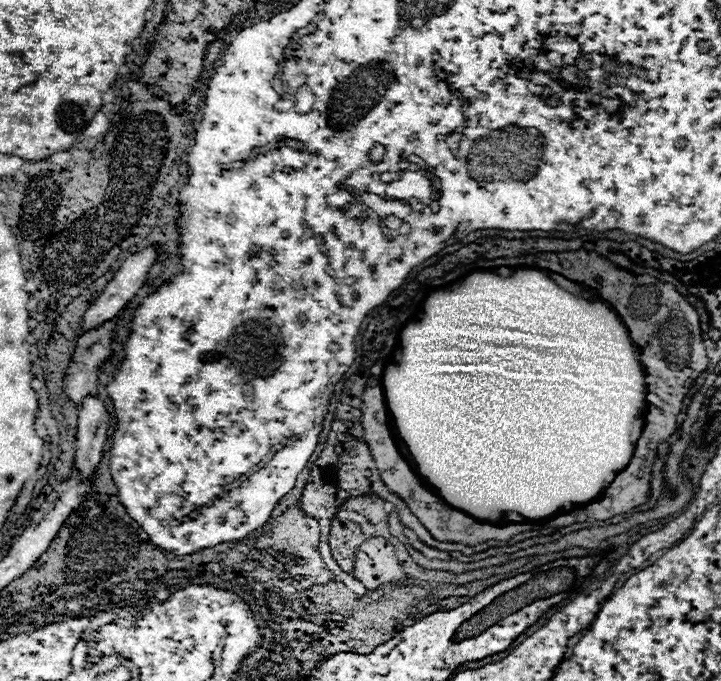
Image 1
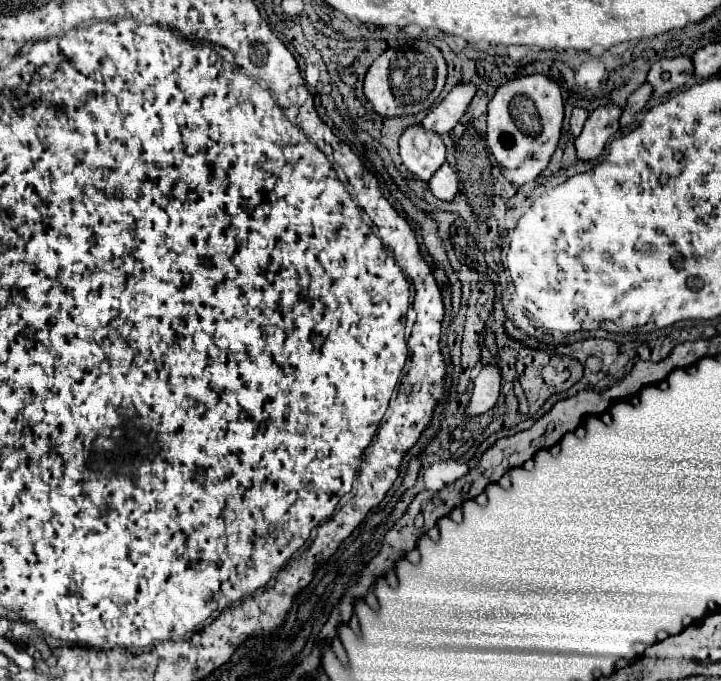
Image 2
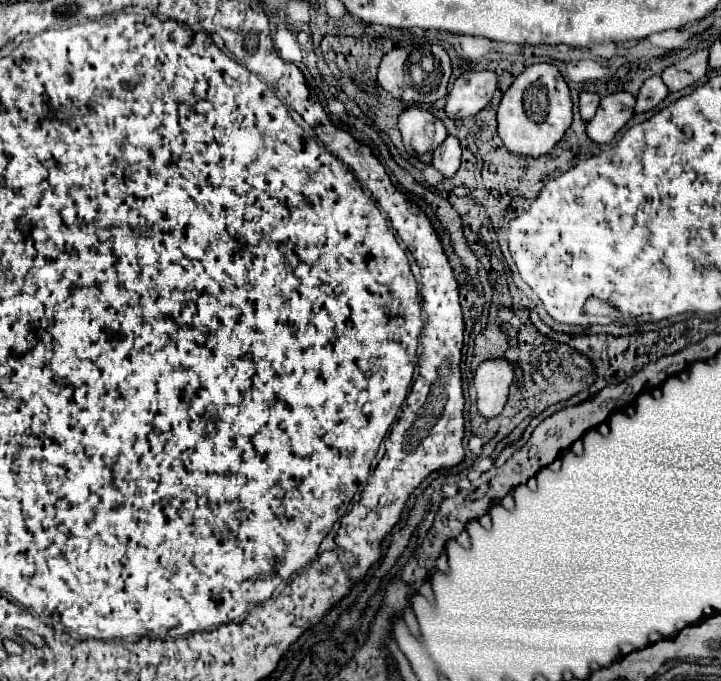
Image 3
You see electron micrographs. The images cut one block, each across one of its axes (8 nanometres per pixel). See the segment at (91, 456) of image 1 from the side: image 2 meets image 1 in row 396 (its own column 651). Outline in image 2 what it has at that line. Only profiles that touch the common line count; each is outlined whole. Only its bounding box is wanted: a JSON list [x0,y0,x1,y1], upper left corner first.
[620,82,652,126]

